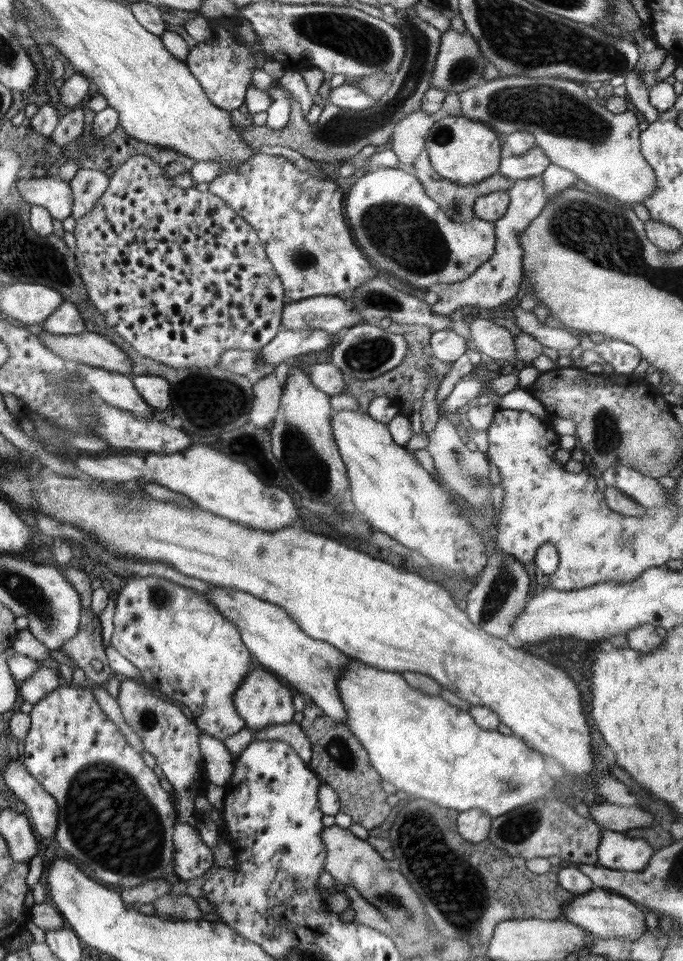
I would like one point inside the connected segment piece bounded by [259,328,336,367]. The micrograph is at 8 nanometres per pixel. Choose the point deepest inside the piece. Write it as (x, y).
(286, 345)

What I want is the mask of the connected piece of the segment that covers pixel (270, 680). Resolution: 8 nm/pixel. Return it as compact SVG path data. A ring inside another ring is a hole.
M250 670L242 679L242 684L234 692L232 699L236 712L246 723L245 727L253 732L263 730L267 726L288 723L292 721L295 713L292 692L287 686L282 686L274 674L264 670Z

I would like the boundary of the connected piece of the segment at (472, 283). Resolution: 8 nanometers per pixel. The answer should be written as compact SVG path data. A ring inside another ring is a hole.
M540 175L530 179L519 179L507 194L510 197L508 209L502 218L495 221L494 254L466 280L448 286L439 301L431 306L436 314L450 315L456 309L466 305L495 310L498 306L502 307L503 304L512 302L512 299L516 297L520 282L523 280L523 250L519 243L519 236L544 210L547 198L544 195Z

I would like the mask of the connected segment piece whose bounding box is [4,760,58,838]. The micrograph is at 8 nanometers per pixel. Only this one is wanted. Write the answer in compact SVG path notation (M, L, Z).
M14 760L6 766L4 782L30 809L33 829L44 838L55 836L58 826L58 803L36 779L28 774L26 766L21 761Z

